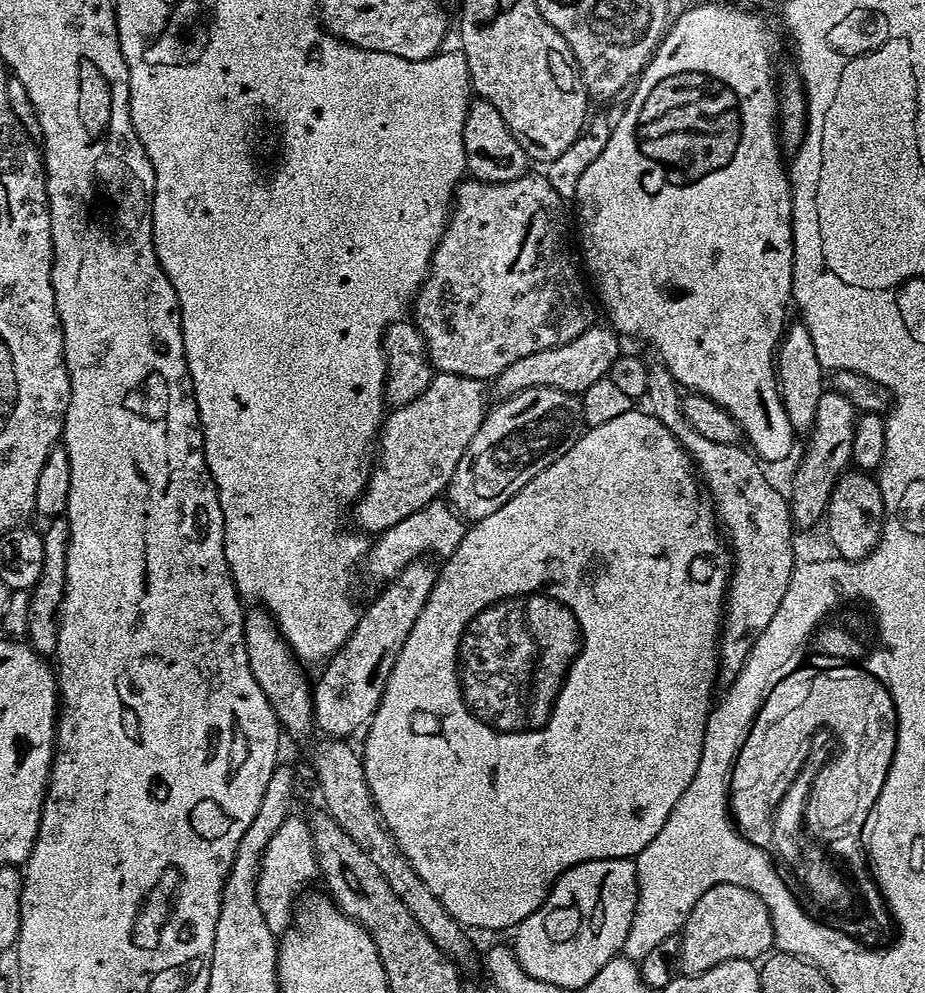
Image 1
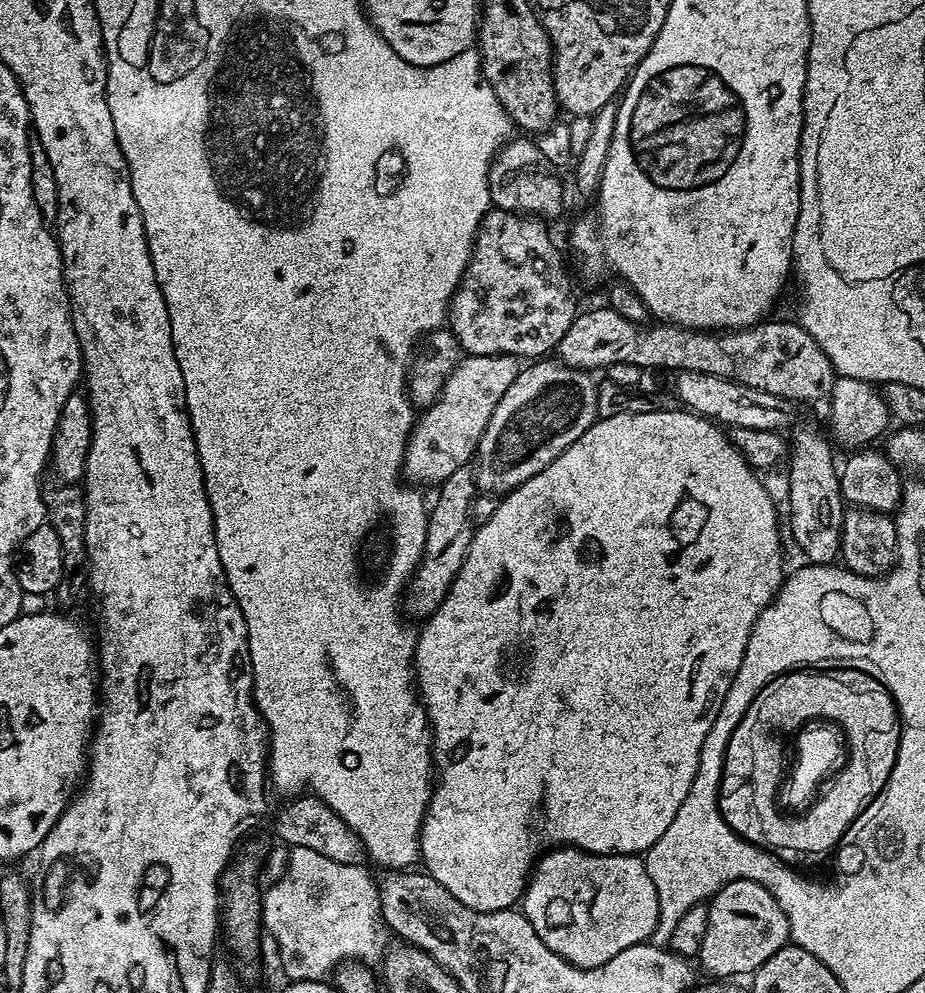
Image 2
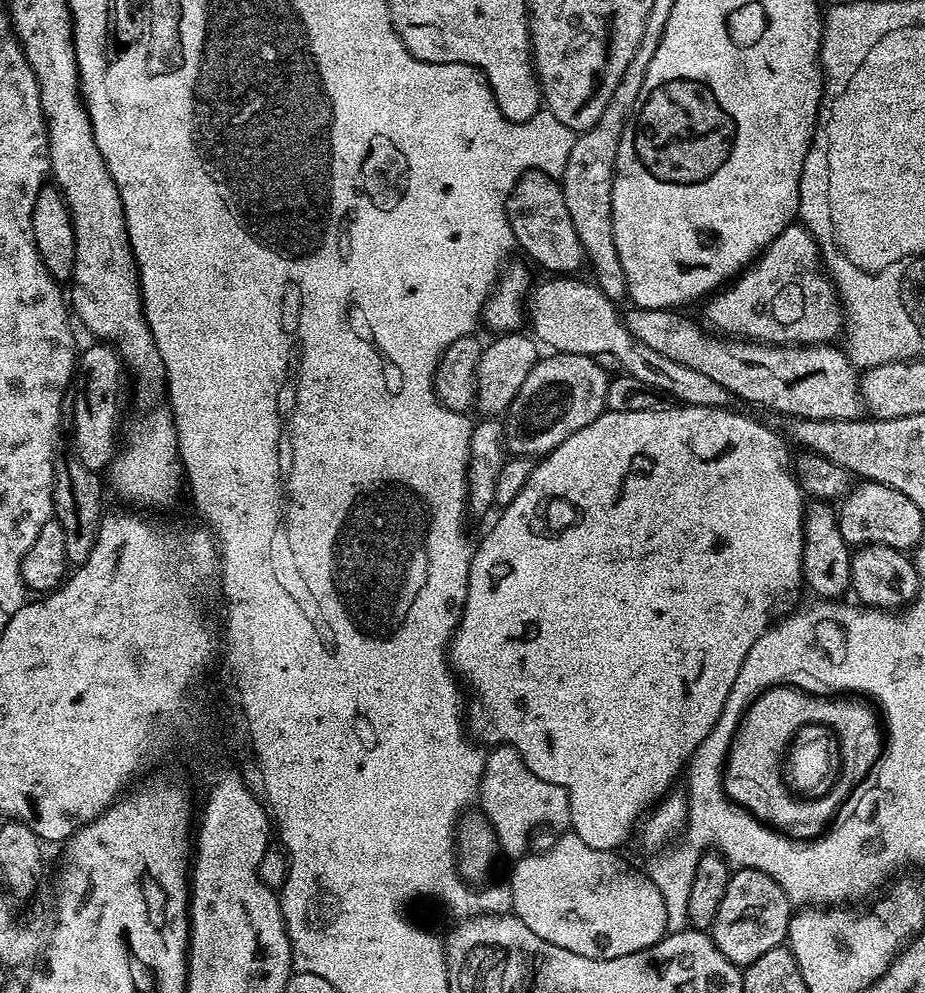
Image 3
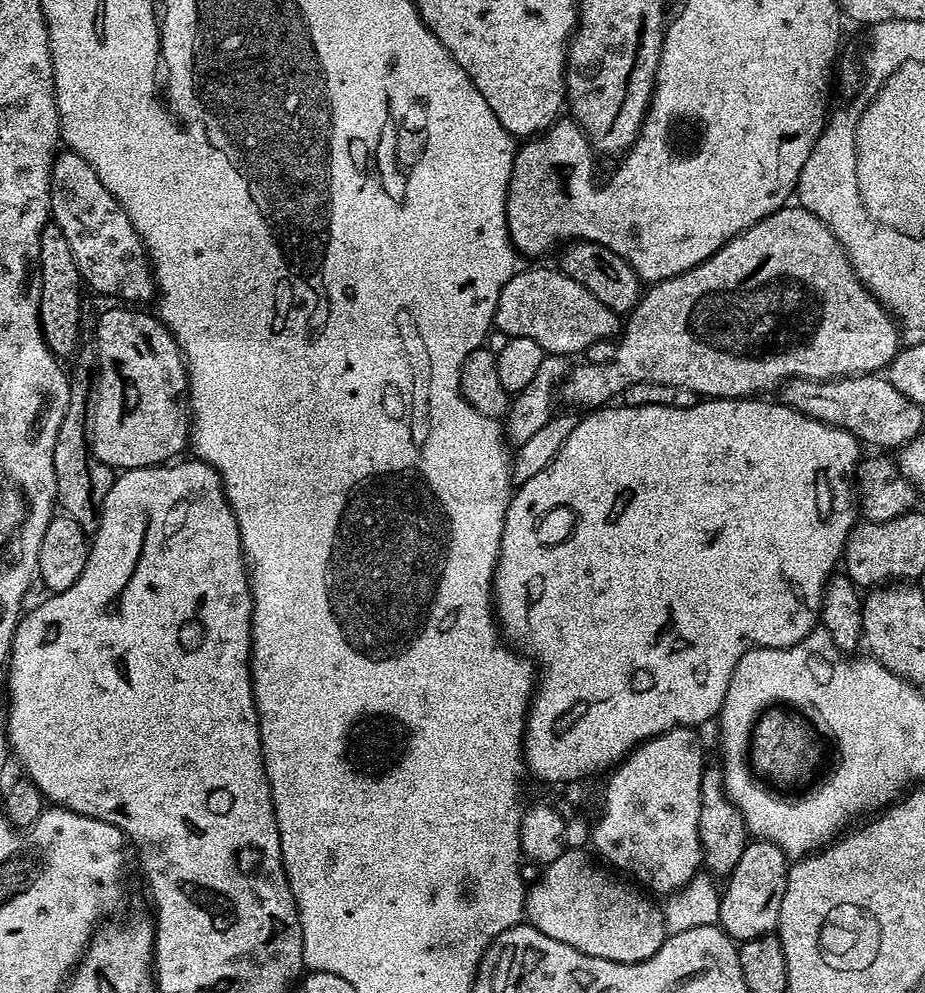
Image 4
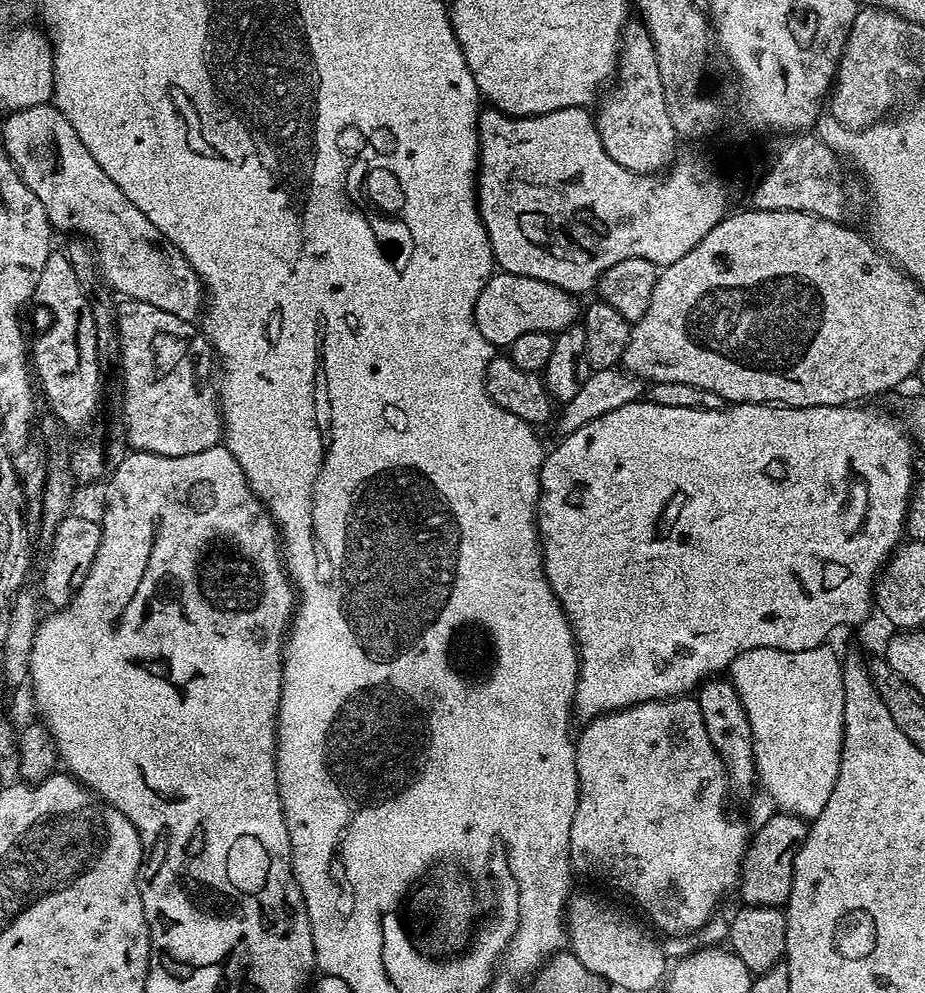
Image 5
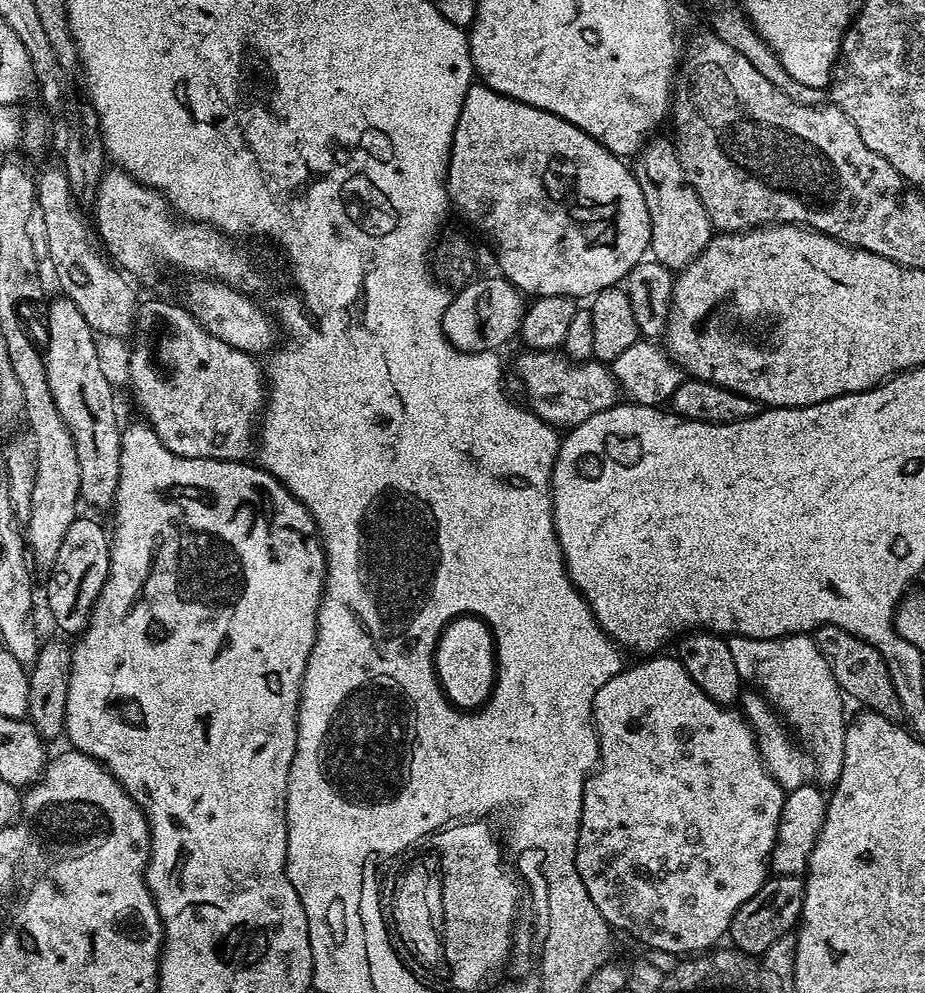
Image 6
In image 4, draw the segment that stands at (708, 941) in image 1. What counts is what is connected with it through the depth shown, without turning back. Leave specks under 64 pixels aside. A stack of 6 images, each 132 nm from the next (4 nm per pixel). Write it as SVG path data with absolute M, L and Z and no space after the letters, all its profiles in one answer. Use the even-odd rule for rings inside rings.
M753 839L742 850L738 866L727 876L724 897L720 900L719 927L733 940L743 942L777 931L782 910L782 894L788 889L789 857L768 840Z

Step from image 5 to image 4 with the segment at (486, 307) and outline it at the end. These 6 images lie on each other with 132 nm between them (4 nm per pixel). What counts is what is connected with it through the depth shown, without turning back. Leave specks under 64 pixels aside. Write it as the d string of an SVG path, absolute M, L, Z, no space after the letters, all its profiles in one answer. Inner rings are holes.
M555 267L526 268L517 270L498 294L494 321L497 333L505 332L503 335L508 338L530 338L538 342L545 353L572 358L575 352L584 354L599 340L612 340L621 331L621 317L612 312L610 306L602 306L586 286L574 282L565 272Z

